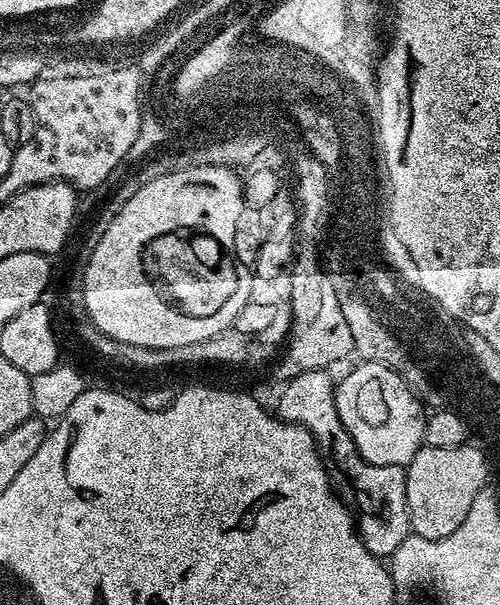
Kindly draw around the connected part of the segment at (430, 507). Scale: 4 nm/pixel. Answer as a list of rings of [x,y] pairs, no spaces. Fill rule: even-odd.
[[[424,445],[406,467],[406,496],[411,532],[426,539],[453,531],[466,514],[470,500],[474,498],[474,492],[482,482],[482,476],[483,458],[468,446],[432,449]]]

